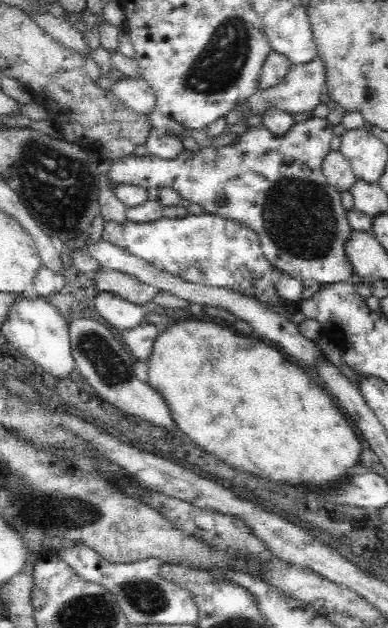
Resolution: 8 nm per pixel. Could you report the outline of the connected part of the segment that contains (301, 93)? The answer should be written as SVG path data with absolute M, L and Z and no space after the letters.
M319 55L305 63L305 65L295 65L291 67L291 71L285 75L285 79L277 85L277 87L269 87L269 89L263 89L263 91L257 91L255 95L247 97L247 101L243 101L237 109L241 113L245 113L245 119L251 117L251 113L259 113L259 115L265 115L267 109L281 109L285 113L313 113L313 109L317 105L321 105L321 95L327 93L327 85L325 85L325 65L323 61L319 59Z

